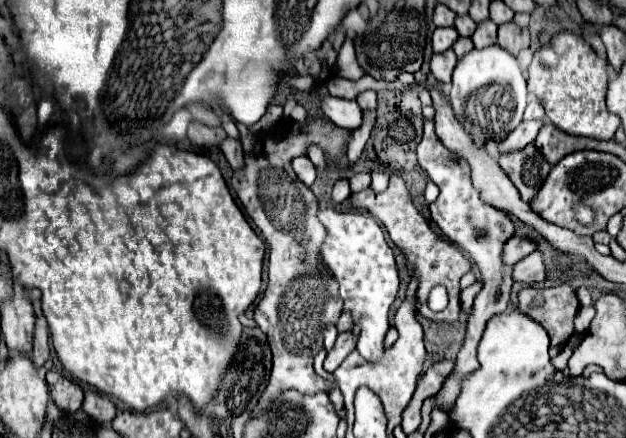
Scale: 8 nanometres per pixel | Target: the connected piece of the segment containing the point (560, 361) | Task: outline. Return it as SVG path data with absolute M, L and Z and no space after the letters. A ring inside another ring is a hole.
M576 334L574 335L559 354L553 358L553 362L555 362L555 368L559 370L559 372L563 372L565 368L567 368L567 360L569 360L570 356L572 355L572 351L580 344L581 340L583 339L583 335Z

